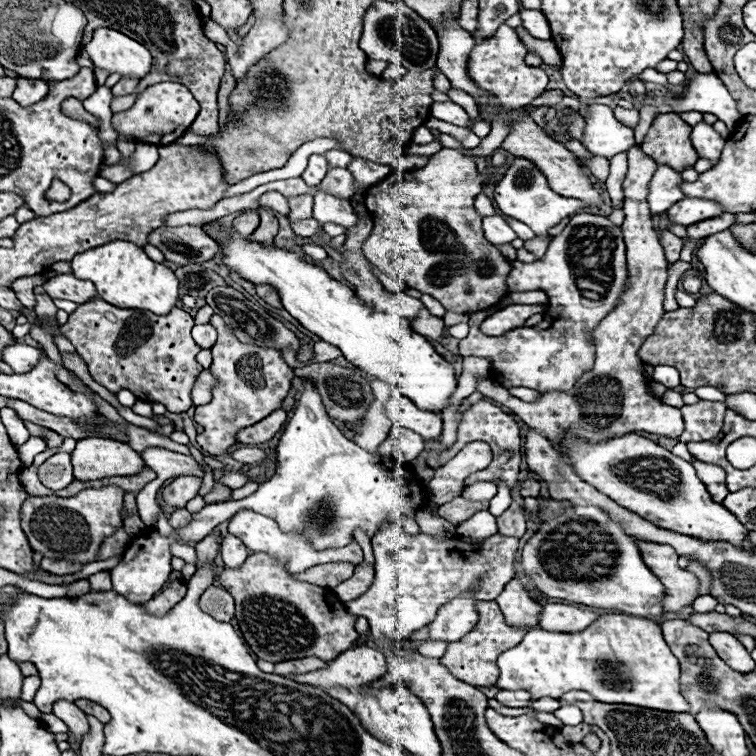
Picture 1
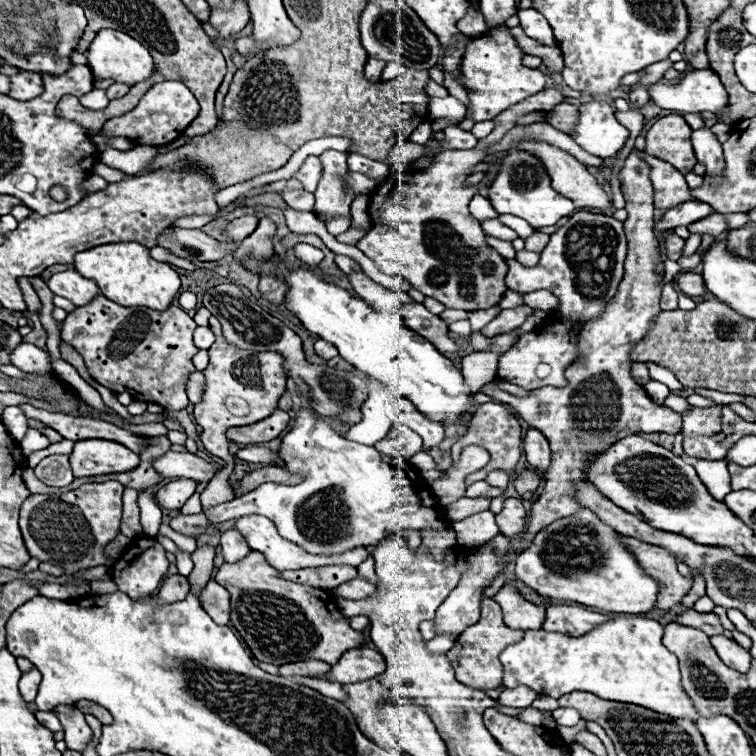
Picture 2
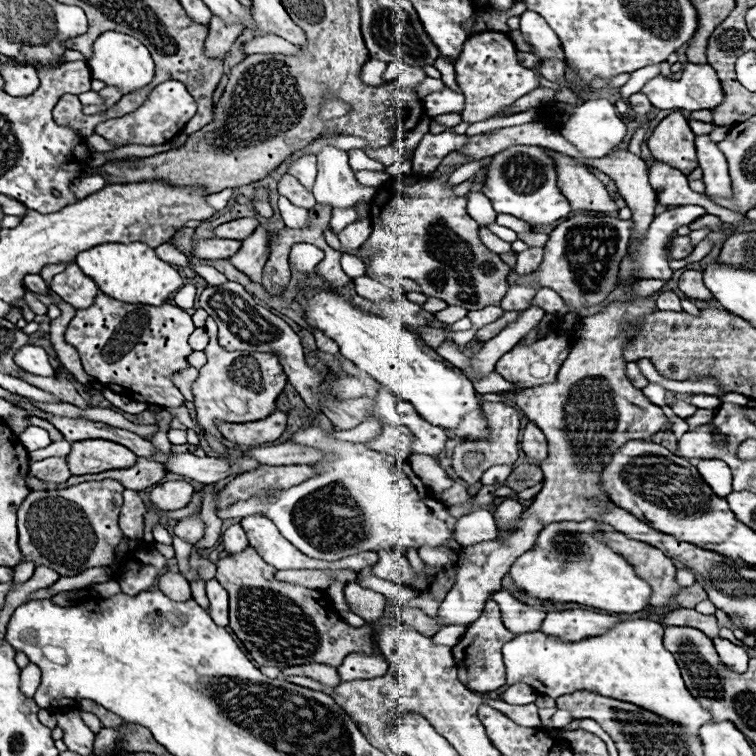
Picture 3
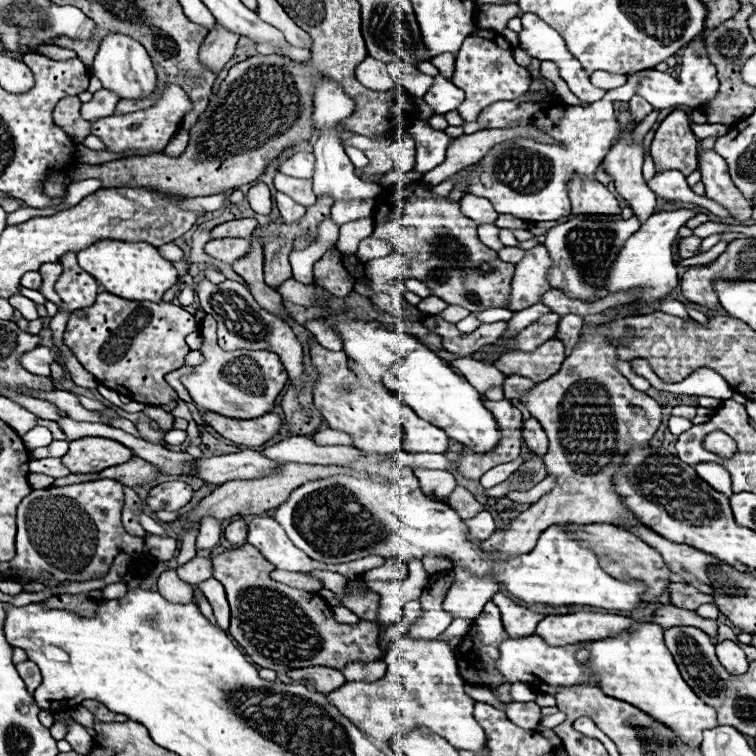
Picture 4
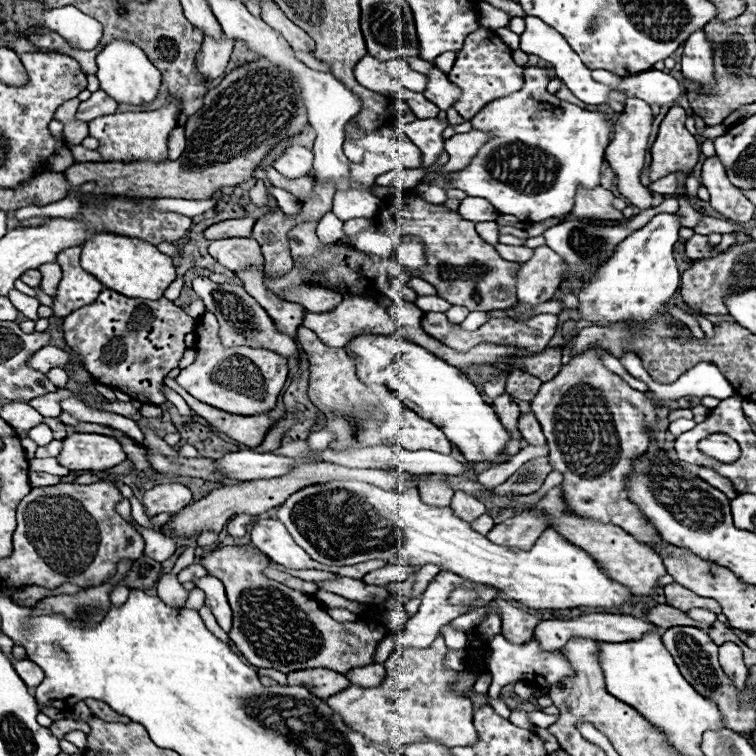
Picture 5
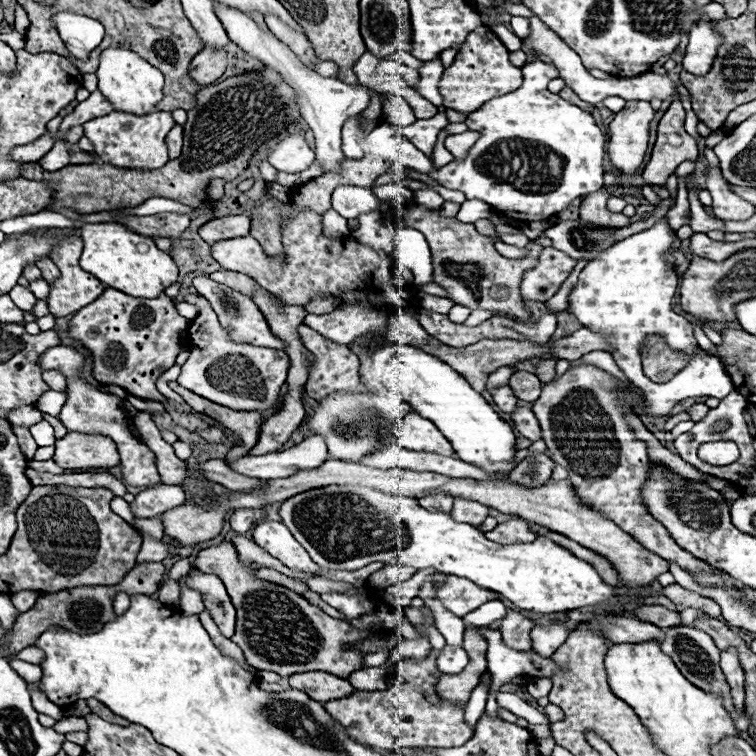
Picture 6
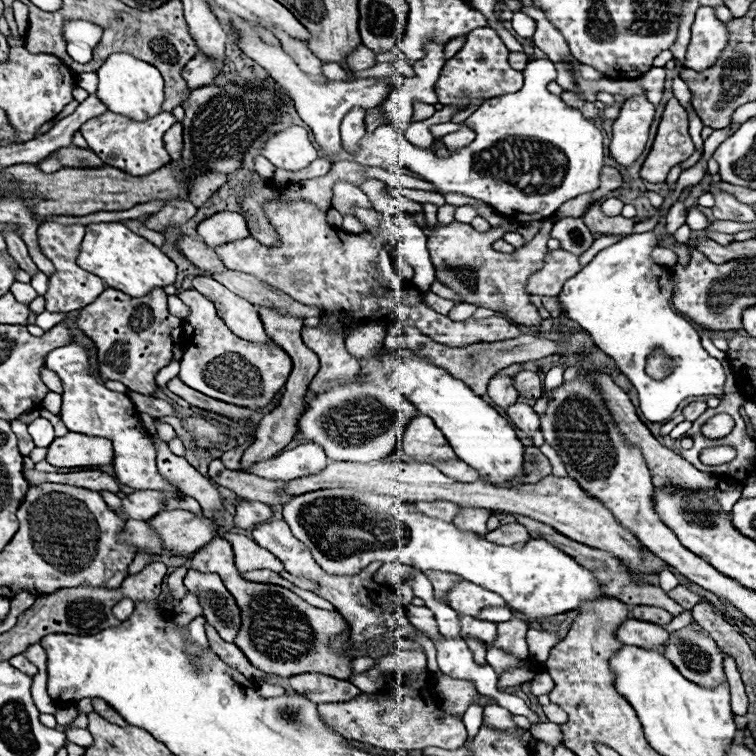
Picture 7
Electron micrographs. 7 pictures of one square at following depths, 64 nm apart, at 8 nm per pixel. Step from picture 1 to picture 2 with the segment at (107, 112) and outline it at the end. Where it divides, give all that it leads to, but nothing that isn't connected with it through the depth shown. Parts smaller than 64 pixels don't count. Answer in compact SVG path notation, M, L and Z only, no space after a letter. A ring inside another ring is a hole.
M92 90L80 96L80 104L88 110L104 110L110 100L106 100L106 90Z

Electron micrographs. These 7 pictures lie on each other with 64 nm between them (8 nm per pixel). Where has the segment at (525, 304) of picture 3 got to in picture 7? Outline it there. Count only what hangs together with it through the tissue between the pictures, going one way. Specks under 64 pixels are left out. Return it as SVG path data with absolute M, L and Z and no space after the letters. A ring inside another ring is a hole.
M552 250L546 256L546 264L542 270L538 270L536 274L530 276L528 280L528 294L534 296L558 296L558 292L562 290L562 284L578 274L580 262L578 256L566 250Z

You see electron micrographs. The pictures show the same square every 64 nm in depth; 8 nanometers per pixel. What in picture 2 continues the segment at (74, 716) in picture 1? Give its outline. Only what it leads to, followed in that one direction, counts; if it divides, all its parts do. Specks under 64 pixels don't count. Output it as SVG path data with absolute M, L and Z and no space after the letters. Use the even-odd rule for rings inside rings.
M60 704L54 708L54 714L58 716L62 728L64 728L64 742L68 750L84 752L88 742L92 740L92 730L88 728L84 714L76 706Z

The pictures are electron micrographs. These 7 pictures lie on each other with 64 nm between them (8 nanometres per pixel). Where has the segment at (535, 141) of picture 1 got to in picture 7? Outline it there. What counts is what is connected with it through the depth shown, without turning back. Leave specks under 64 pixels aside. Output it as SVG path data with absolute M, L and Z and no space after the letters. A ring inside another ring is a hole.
M602 200L594 202L584 214L584 224L590 228L594 238L600 236L630 236L634 232L634 222L624 216L604 216L600 212Z

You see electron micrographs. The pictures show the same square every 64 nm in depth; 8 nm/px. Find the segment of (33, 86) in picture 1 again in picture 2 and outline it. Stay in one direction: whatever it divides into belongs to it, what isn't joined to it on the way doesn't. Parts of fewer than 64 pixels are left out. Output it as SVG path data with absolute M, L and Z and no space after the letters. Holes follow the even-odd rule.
M18 70L16 74L10 76L10 96L18 98L18 100L28 100L38 96L38 92L42 92L42 78L36 72L28 72L28 70Z

